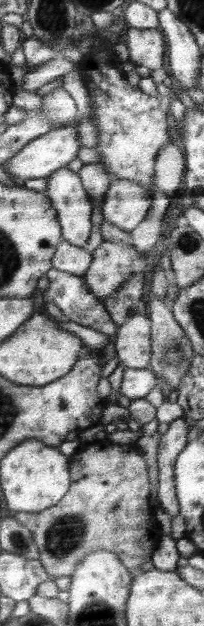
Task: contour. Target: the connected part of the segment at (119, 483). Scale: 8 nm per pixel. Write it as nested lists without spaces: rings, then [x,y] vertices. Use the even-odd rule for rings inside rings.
[[[92,443],[89,444],[89,448],[84,448],[82,446],[80,450],[72,455],[74,458],[71,456],[71,479],[73,482],[70,484],[70,494],[66,493],[66,502],[60,502],[58,506],[42,510],[38,513],[18,514],[18,522],[29,527],[29,530],[32,532],[33,541],[37,543],[38,552],[40,552],[38,560],[52,579],[63,576],[70,577],[86,555],[100,549],[112,551],[112,553],[117,554],[118,558],[121,559],[124,565],[132,573],[138,572],[142,564],[152,556],[152,552],[154,552],[154,548],[156,548],[156,544],[158,544],[158,540],[160,540],[160,536],[162,536],[163,533],[150,532],[150,514],[152,514],[152,512],[150,512],[150,506],[148,506],[148,488],[150,488],[150,483],[148,483],[148,470],[146,461],[138,456],[138,452],[134,450],[134,446],[136,446],[136,443],[115,444],[115,446],[106,446],[106,448],[94,448]]]

